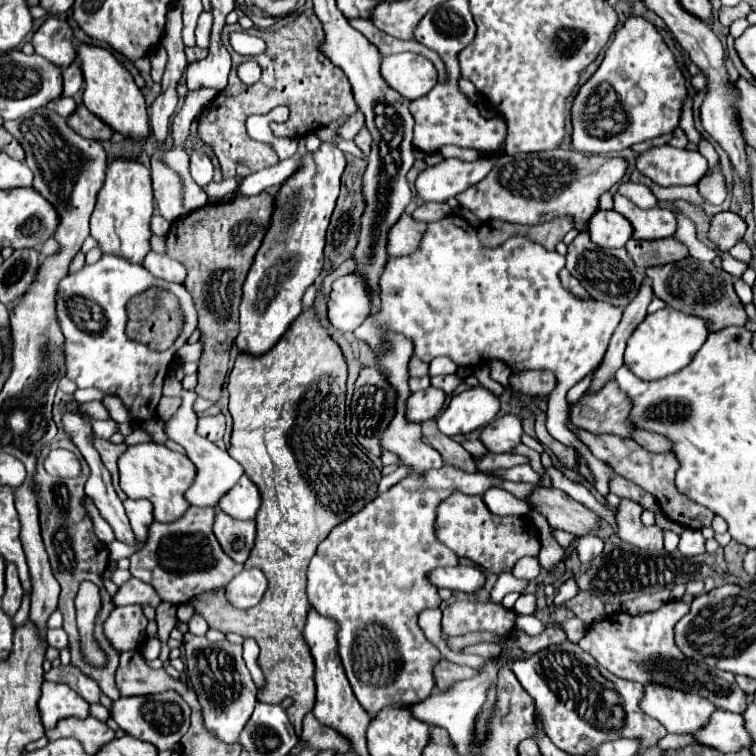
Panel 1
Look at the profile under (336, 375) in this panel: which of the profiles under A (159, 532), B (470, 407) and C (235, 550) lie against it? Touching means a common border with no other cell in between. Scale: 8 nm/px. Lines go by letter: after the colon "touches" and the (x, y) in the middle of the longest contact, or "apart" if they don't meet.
A: touches (197, 596)
B: apart
C: touches (253, 540)

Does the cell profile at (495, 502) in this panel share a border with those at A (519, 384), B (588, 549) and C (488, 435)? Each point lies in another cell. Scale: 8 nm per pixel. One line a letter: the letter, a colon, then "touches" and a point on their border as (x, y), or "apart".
A: apart
B: apart
C: apart

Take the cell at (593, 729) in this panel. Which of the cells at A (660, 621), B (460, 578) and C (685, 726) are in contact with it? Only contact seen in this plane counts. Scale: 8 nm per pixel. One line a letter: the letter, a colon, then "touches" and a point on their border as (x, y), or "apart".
A: touches (607, 668)
B: apart
C: touches (648, 715)

